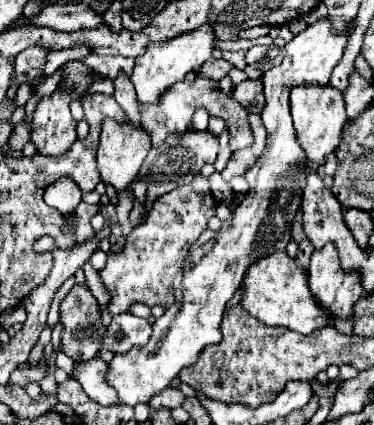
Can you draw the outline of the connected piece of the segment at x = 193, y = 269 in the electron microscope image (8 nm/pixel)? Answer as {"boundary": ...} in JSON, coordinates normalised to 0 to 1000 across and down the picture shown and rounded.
{"boundary":[[[861,40],[765,101],[765,134],[754,153],[727,158],[701,176],[711,252],[701,256],[695,275],[711,299],[717,332],[684,388],[658,407],[668,454],[647,478],[631,482],[620,511],[594,525],[588,544],[556,539],[519,576],[508,576],[487,642],[465,652],[471,713],[449,722],[428,751],[412,755],[401,807],[380,816],[380,826],[348,826],[348,835],[305,835],[294,849],[283,896],[310,915],[316,953],[396,953],[417,925],[455,911],[460,892],[487,864],[524,854],[529,831],[545,816],[583,807],[594,798],[594,736],[610,704],[642,675],[658,628],[668,628],[679,609],[701,609],[701,600],[765,591],[765,576],[781,567],[775,544],[786,506],[802,487],[807,440],[818,435],[813,398],[824,393],[813,355],[791,336],[797,327],[775,280],[775,205],[882,191],[882,172],[914,139],[941,73],[947,54],[930,54],[914,78],[893,78],[888,49]]]}

